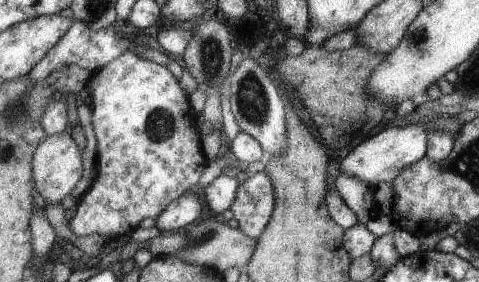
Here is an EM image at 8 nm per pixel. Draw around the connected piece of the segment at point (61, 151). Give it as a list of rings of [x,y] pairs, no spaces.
[[[64,131],[55,135],[47,135],[45,142],[37,148],[34,155],[34,184],[38,189],[38,194],[42,203],[62,203],[62,199],[66,199],[72,189],[76,187],[76,183],[82,177],[82,155],[74,143],[74,139]]]

